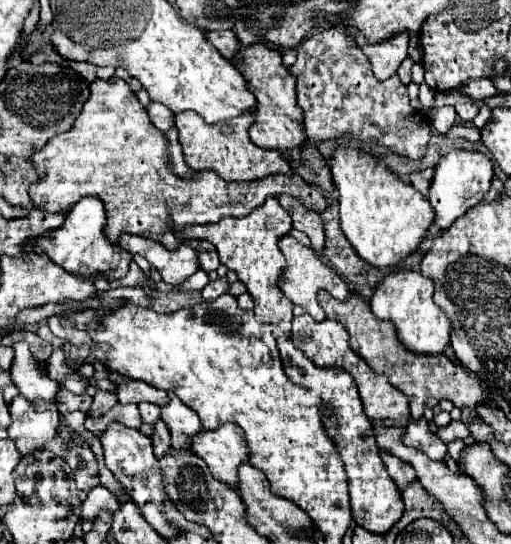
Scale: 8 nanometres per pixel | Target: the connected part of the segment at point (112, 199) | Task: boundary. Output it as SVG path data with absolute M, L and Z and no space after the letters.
M93 81L89 85L89 91L91 91L89 99L83 105L83 111L79 113L75 123L71 125L71 129L51 137L41 151L37 151L27 159L37 169L37 175L39 175L39 183L29 187L29 197L31 197L31 203L43 211L65 213L83 197L91 195L101 199L105 205L105 215L107 215L105 237L109 239L109 243L115 245L121 233L129 233L129 235L155 239L157 243L163 243L167 249L175 249L179 247L179 241L173 235L173 231L167 227L167 217L173 221L173 227L181 231L185 225L217 223L221 217L245 217L249 211L259 207L267 197L275 197L281 193L299 199L307 209L313 209L313 211L323 211L327 207L325 197L297 175L291 175L291 177L269 175L249 183L229 183L211 171L201 171L197 173L195 179L189 179L189 181L179 179L171 175L171 169L167 165L167 143L163 133L151 125L147 111L137 101L135 93L129 89L125 81L115 81L113 85L107 81Z

